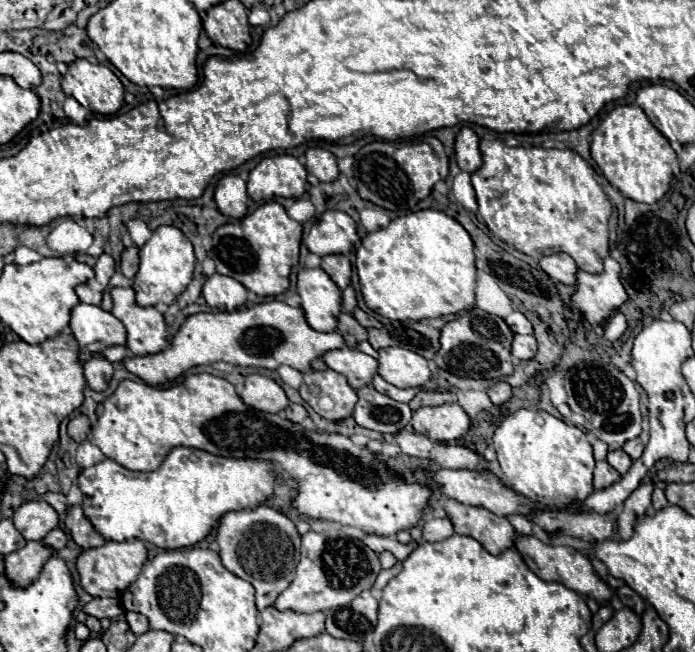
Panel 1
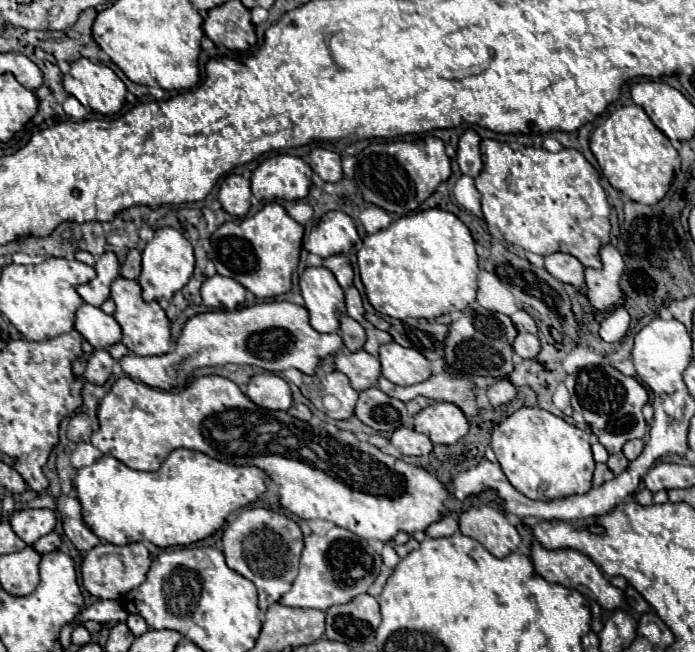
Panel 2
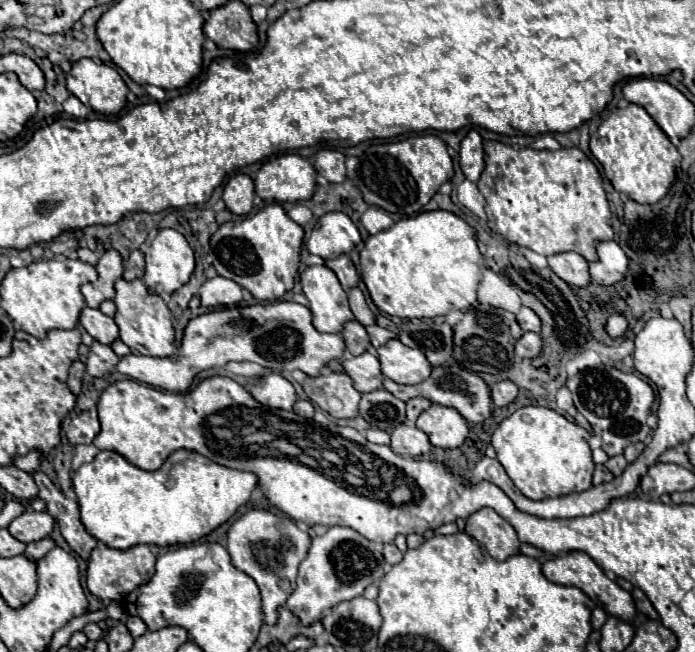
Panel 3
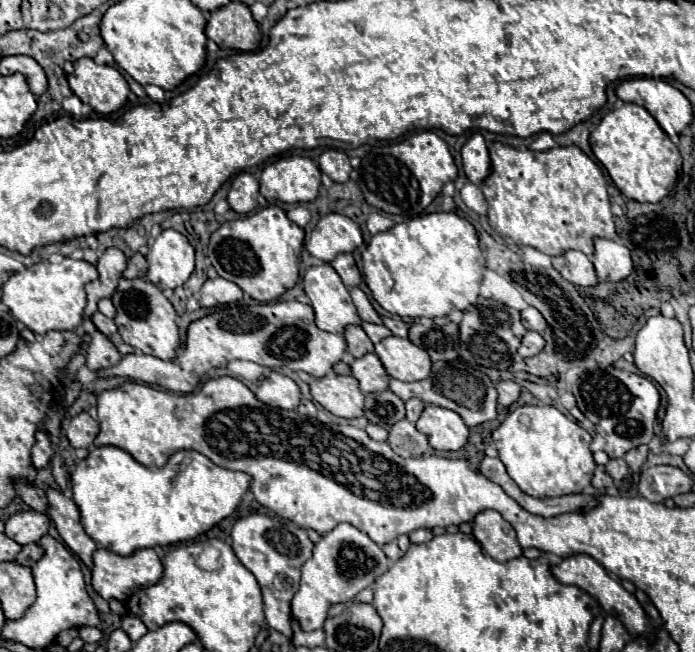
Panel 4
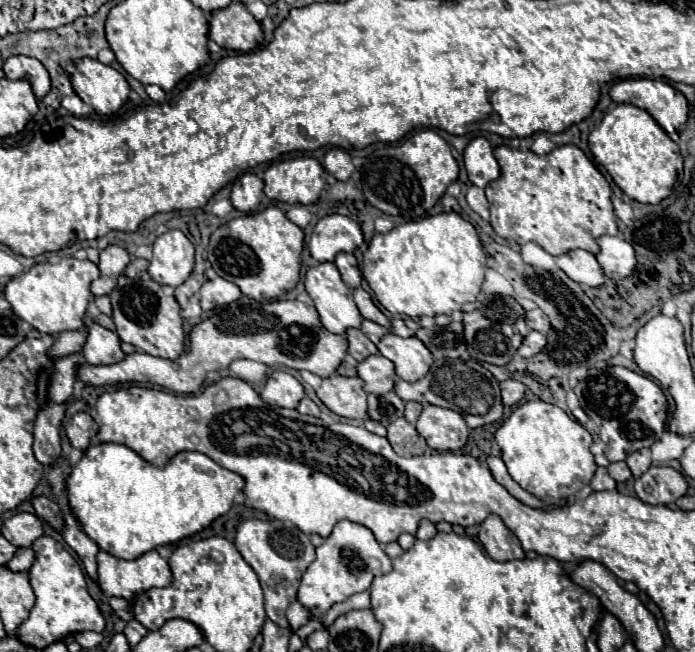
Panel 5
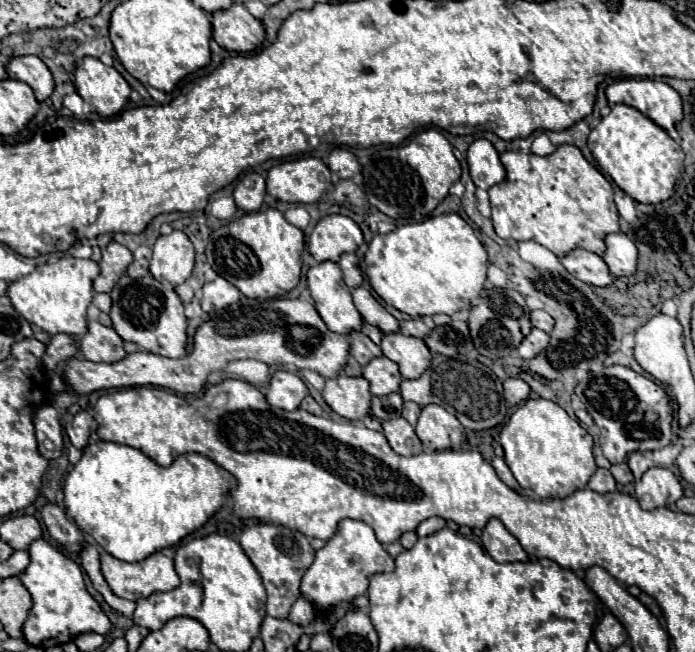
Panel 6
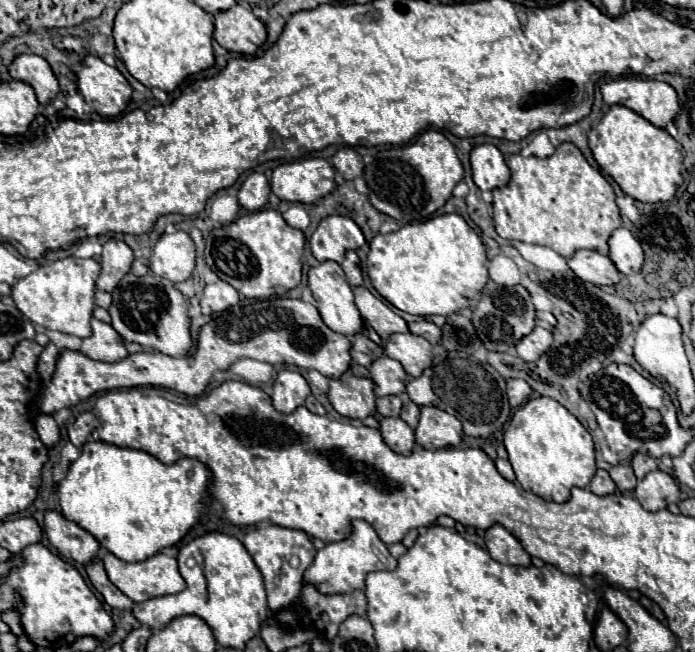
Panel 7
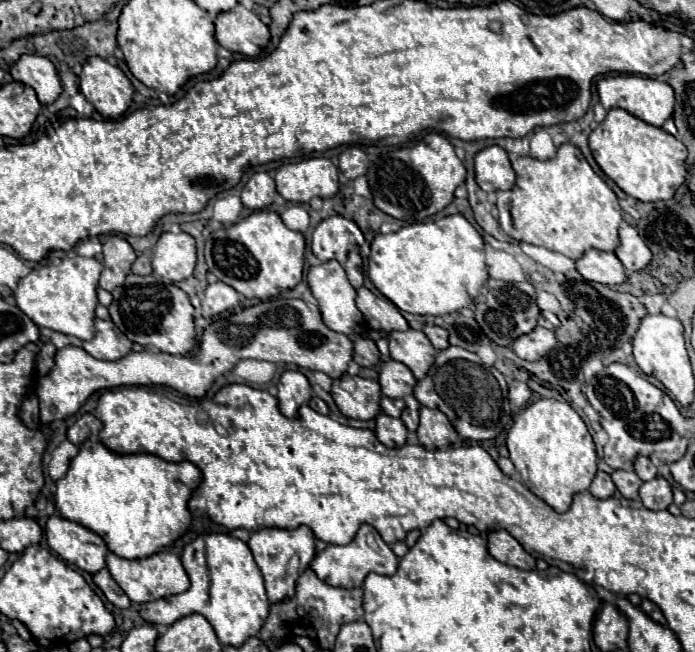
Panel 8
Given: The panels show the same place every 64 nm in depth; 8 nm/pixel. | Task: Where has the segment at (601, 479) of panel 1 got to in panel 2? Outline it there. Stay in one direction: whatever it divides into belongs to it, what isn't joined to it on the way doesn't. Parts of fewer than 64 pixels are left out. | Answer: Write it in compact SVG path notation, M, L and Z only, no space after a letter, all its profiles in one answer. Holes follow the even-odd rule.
M596 464L596 470L594 470L594 486L600 486L600 484L612 480L612 478L614 478L614 474L612 474L612 470L606 464Z

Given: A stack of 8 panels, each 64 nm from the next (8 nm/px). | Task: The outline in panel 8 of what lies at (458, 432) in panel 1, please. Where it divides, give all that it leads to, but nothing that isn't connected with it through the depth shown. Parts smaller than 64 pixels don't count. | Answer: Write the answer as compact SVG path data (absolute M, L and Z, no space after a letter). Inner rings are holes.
M424 406L420 408L420 426L416 430L416 436L426 450L446 448L458 440L452 422L440 410L430 410Z

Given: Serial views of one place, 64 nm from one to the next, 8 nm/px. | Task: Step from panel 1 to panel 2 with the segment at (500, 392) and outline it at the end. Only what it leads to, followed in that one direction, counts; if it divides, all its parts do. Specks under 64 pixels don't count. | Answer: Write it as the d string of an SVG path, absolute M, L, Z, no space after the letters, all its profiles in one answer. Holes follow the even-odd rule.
M500 380L500 382L496 382L494 386L488 388L488 398L490 398L490 404L492 404L492 406L506 404L506 402L510 402L514 396L516 396L516 388L514 388L508 380Z

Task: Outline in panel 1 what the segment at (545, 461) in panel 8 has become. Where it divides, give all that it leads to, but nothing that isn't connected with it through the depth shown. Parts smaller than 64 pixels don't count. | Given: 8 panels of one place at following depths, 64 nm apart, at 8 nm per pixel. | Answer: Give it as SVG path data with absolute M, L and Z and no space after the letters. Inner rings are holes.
M518 410L494 432L494 448L504 482L514 490L548 508L568 508L572 500L586 500L592 492L594 456L586 434L544 410Z

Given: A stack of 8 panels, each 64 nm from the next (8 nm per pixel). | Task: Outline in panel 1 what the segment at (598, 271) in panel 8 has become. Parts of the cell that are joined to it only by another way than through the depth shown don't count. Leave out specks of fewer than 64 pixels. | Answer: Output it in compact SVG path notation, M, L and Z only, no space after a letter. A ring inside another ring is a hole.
M558 252L558 254L550 254L550 256L542 256L540 258L540 268L554 280L554 282L562 282L562 284L568 284L572 286L576 282L576 272L578 272L578 266L576 262L564 254L564 252Z

